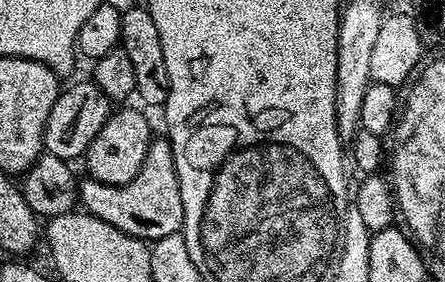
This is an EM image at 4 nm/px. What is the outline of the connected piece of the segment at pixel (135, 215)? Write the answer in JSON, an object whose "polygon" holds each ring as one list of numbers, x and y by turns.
{"polygon":[[154,138,141,172,129,183,107,185,98,179,82,178,79,183,79,203,89,214,107,221,107,225,115,225,115,229,137,239,152,241,178,234,185,225,183,197,175,181,173,146,168,138]]}

